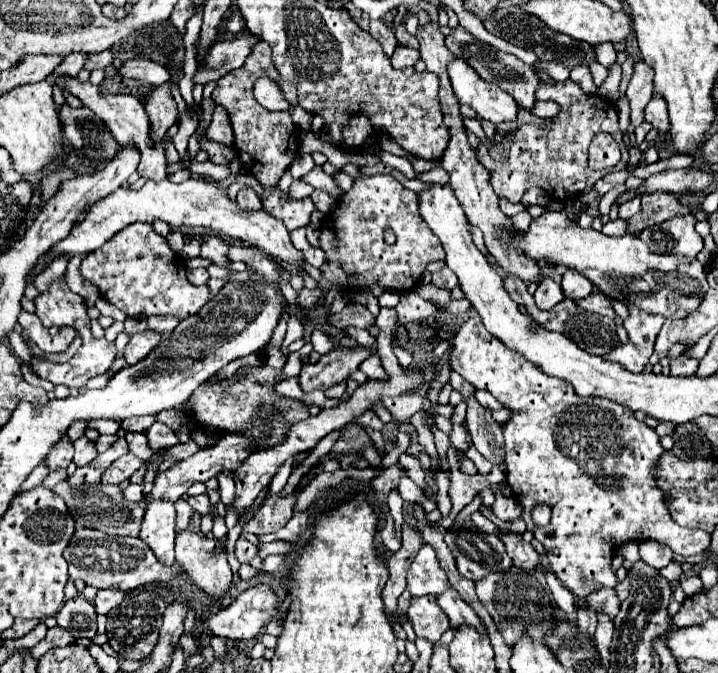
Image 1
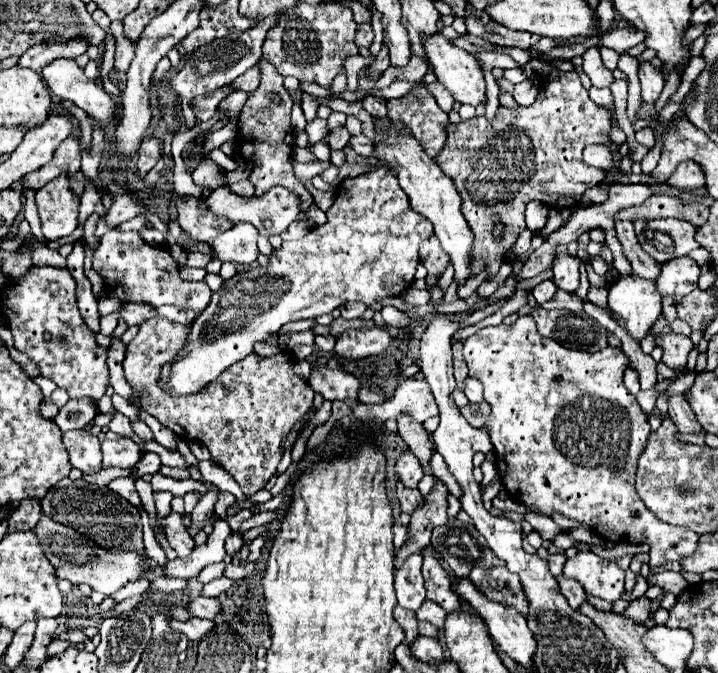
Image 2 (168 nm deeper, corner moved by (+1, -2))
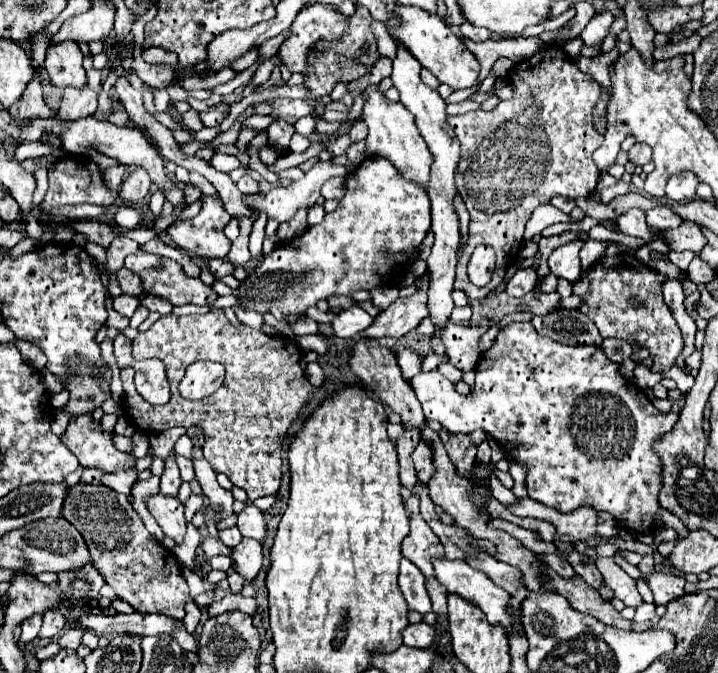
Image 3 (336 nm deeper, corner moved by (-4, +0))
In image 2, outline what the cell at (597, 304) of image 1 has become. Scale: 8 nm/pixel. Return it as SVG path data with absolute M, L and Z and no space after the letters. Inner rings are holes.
M558 290L558 292L554 294L554 300L542 304L542 308L566 308L566 310L570 310L570 312L578 312L578 310L582 310L582 300L580 300L576 294Z

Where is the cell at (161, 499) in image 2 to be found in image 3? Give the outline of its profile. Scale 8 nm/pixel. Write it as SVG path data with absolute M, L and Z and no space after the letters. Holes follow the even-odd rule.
M171 452L171 456L165 460L165 472L161 476L161 494L177 496L179 486L181 486L181 476L179 476L179 468L175 464L175 452Z

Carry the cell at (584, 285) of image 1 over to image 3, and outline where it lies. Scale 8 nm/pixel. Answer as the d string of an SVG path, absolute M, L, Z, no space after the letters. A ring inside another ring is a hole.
M573 240L565 246L559 246L549 256L551 272L559 278L565 278L567 282L577 282L581 278L581 260L579 260L581 248L583 248L581 240Z

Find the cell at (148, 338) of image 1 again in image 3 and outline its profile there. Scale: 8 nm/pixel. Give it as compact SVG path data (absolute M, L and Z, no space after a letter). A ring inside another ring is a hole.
M223 310L203 316L161 316L147 332L139 332L133 340L133 358L159 358L167 364L167 380L171 384L171 400L165 406L149 404L137 394L133 384L133 368L121 370L125 388L125 412L131 422L145 430L167 430L175 426L201 426L205 444L203 454L215 472L223 472L231 482L247 492L249 500L275 494L281 482L281 450L289 426L301 408L311 400L313 386L301 368L301 350L291 338L267 336L249 326L233 328ZM195 360L217 360L225 364L225 382L212 396L203 400L185 400L177 384L187 364Z

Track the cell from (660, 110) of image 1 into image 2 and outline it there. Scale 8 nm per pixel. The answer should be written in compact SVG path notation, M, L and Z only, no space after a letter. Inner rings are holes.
M640 62L638 78L642 84L642 100L648 104L654 104L664 88L664 76L660 70L656 70L650 62Z

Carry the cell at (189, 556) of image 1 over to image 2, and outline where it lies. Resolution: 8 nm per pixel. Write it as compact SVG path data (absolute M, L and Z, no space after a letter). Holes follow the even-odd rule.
M170 512L166 516L166 520L162 520L162 524L164 524L164 534L166 534L170 546L176 550L176 554L180 558L188 556L194 548L194 540L188 534L186 526L182 524L182 516L178 512Z

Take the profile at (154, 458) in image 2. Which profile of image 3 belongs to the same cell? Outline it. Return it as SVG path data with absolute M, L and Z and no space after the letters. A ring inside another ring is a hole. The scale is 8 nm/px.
M131 468L131 470L125 470L125 472L111 472L111 474L103 476L101 482L109 488L115 488L117 492L129 494L129 488L137 480L137 476L139 476L139 472L135 468Z

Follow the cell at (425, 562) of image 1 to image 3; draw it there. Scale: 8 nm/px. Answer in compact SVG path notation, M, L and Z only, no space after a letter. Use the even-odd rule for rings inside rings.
M401 558L399 588L401 588L401 592L409 604L409 610L415 610L419 614L431 612L431 600L429 600L427 588L425 588L425 576L407 558Z

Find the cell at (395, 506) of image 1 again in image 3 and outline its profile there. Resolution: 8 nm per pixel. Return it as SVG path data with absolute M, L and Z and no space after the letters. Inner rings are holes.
M419 514L411 516L409 520L411 520L411 532L401 542L401 552L425 574L425 578L433 578L435 570L431 560L445 558L443 544L439 544L439 538L435 538L433 530Z

